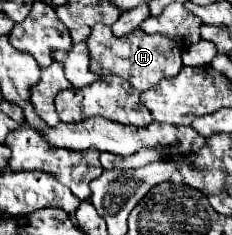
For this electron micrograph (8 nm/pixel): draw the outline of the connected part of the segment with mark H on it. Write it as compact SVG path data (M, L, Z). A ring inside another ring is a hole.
M105 24L93 26L89 38L87 38L87 48L91 54L91 72L97 76L119 76L125 78L133 88L139 92L145 92L153 86L157 86L163 78L175 76L183 62L181 62L181 52L183 48L169 36L155 34L149 36L143 30L133 30L133 34L117 38L113 36L111 28Z

